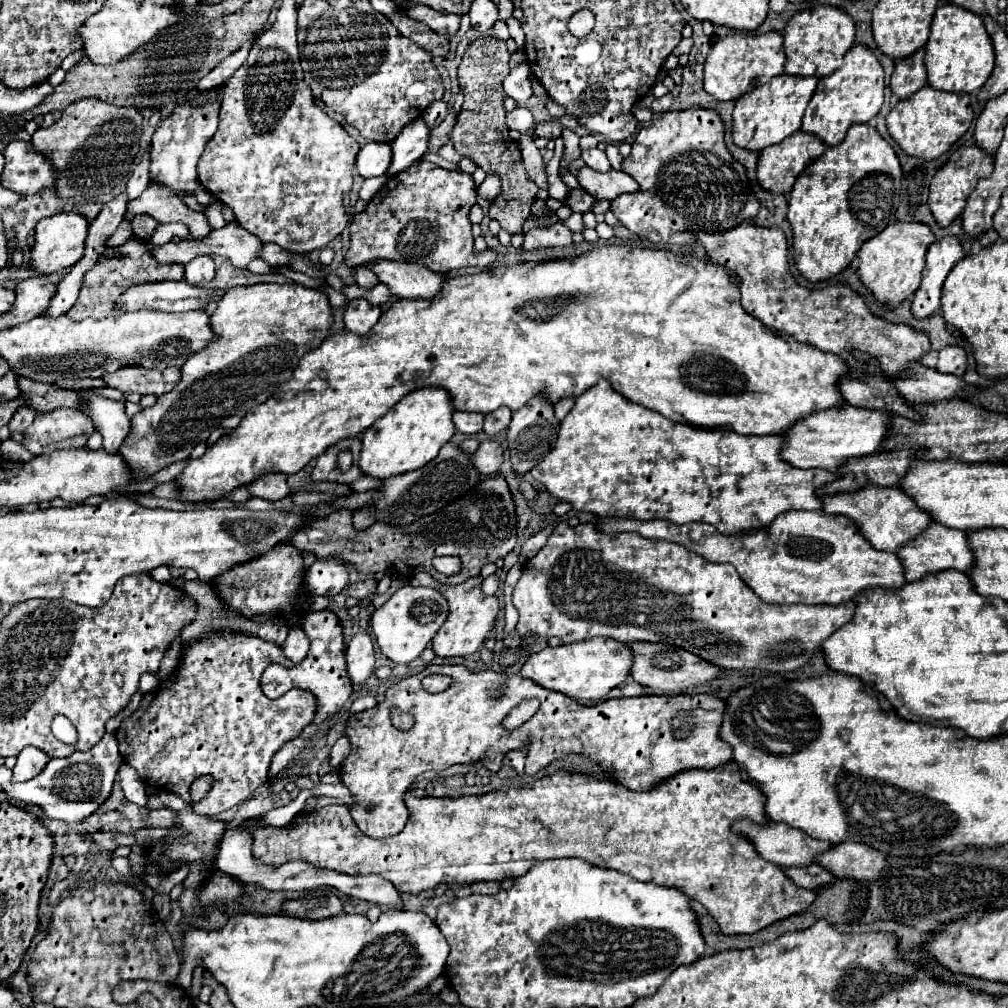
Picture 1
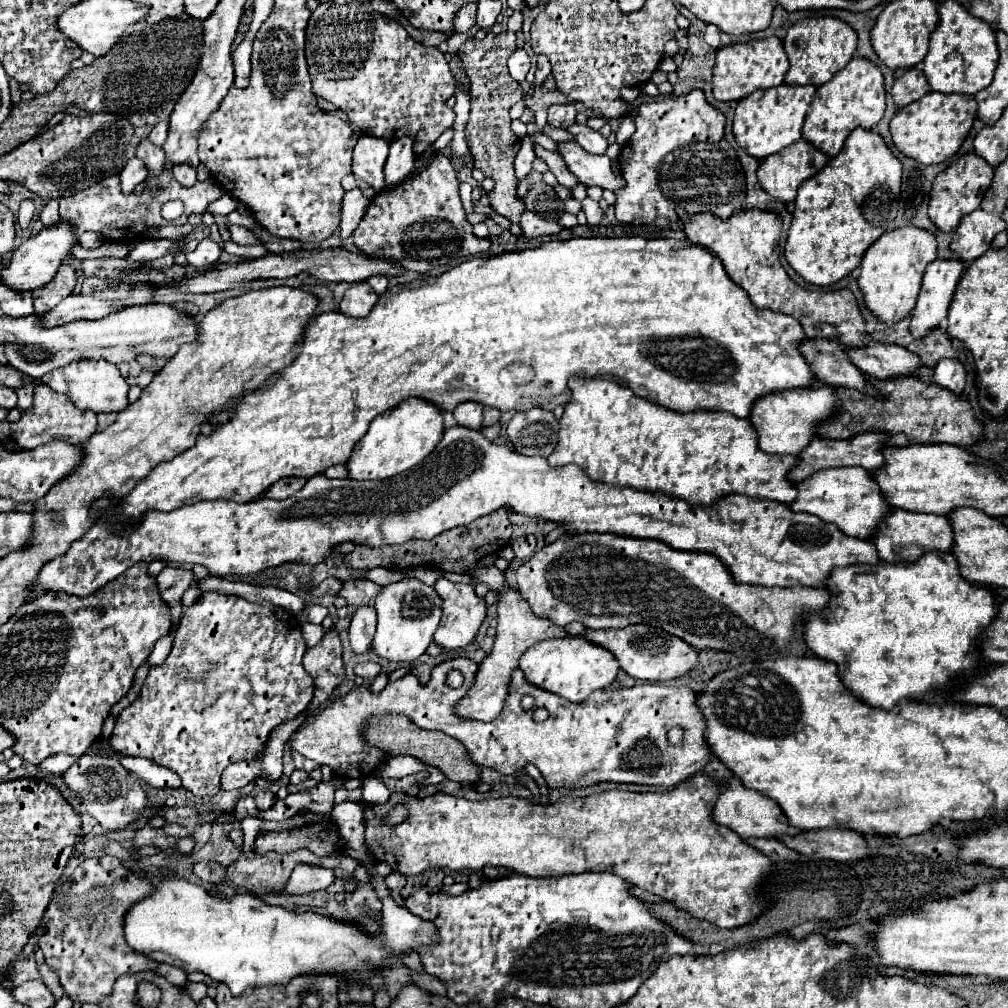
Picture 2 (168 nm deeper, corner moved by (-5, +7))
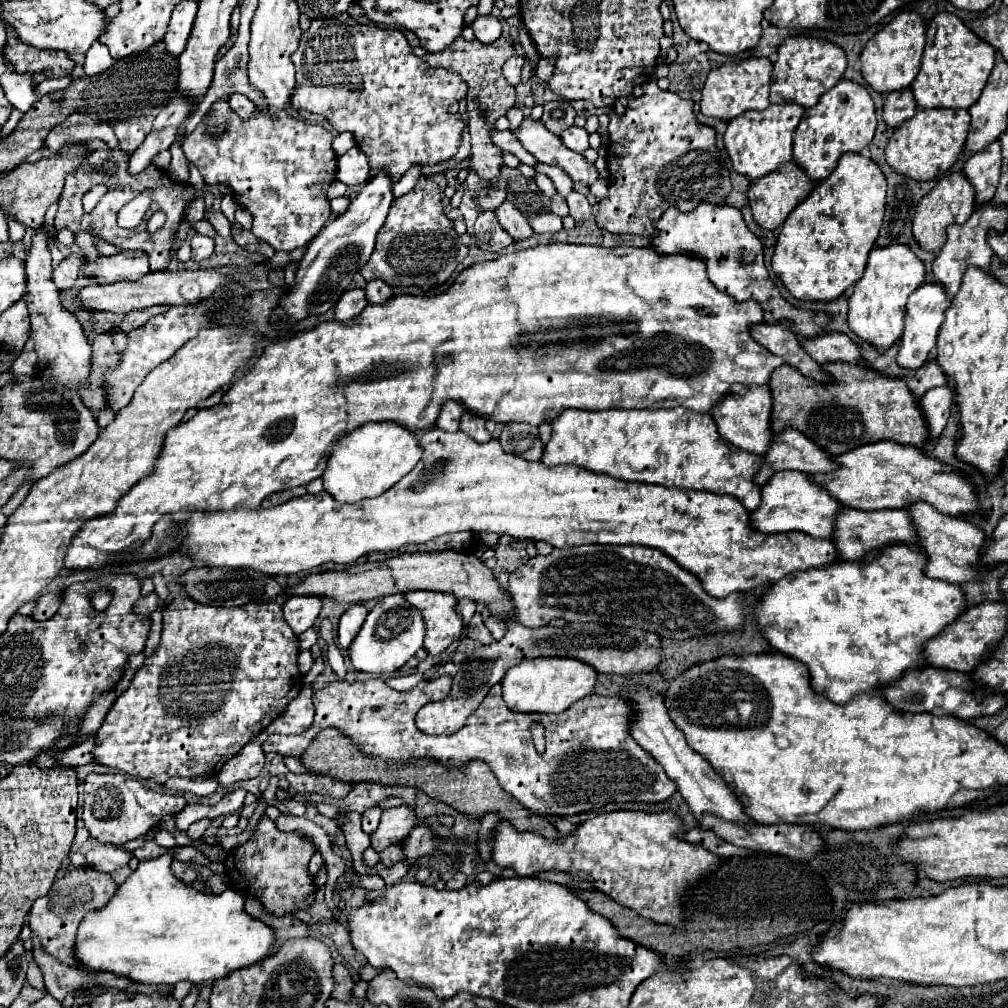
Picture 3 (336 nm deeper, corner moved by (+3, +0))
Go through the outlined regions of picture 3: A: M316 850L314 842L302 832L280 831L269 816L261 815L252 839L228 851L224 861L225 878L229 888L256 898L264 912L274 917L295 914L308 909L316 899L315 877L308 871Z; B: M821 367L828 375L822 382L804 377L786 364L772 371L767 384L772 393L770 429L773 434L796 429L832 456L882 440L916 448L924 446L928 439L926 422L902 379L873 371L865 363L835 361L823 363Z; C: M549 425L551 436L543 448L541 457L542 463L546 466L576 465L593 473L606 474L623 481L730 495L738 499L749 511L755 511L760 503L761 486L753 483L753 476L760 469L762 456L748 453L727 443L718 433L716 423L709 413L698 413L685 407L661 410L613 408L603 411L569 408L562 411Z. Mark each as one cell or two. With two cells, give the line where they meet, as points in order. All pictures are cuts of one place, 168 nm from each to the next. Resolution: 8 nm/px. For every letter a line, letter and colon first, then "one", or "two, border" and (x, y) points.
A: one
B: one
C: one

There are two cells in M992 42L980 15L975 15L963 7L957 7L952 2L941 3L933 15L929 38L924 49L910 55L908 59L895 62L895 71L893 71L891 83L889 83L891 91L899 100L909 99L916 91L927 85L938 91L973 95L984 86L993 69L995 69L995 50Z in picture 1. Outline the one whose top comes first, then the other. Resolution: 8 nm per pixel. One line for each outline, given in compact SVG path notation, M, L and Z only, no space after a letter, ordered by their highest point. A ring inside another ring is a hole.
M952 2L939 4L924 47L927 84L938 91L975 94L995 69L995 50L992 42L980 15L957 7Z
M924 49L910 55L908 59L896 61L894 70L889 85L899 100L909 99L916 91L928 85Z

